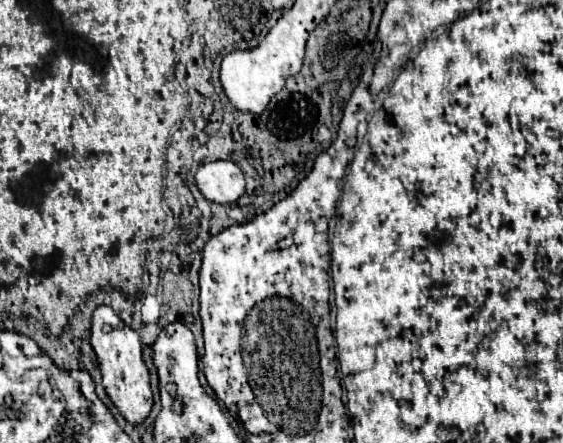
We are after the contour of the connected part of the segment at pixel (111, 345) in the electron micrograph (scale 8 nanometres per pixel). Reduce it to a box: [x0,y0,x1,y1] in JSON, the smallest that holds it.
[91,305,153,423]

